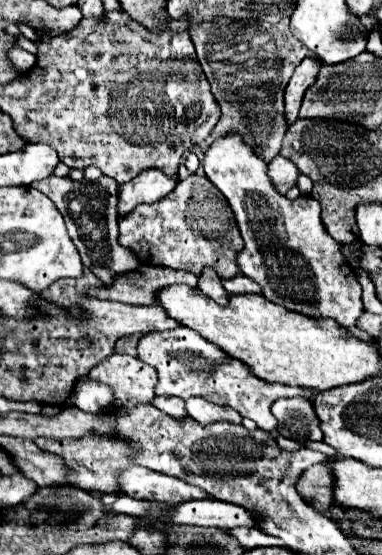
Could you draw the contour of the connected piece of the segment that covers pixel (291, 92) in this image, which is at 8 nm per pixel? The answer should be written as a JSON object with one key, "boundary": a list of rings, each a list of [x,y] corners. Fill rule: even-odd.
{"boundary":[[[312,54],[312,56],[306,56],[306,60],[302,60],[302,64],[298,64],[298,68],[294,70],[294,74],[286,86],[286,92],[284,92],[288,124],[292,124],[298,118],[298,110],[300,110],[302,98],[306,94],[306,88],[314,86],[320,66],[322,66],[322,62],[318,60],[318,56]]]}

